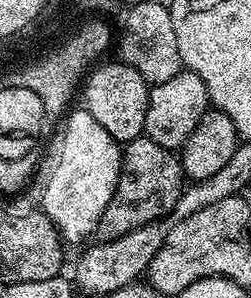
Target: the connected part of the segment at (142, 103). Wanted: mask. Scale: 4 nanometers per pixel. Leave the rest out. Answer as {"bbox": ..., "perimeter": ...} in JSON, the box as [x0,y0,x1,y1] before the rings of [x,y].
{"bbox":[80,62,150,144],"perimeter":[[[105,62],[95,65],[85,75],[80,94],[82,92],[86,97],[85,110],[104,127],[104,132],[108,132],[108,136],[112,136],[119,144],[125,144],[143,137],[148,116],[150,86],[144,80],[144,76],[136,72],[136,68],[126,65],[125,62]]]}

